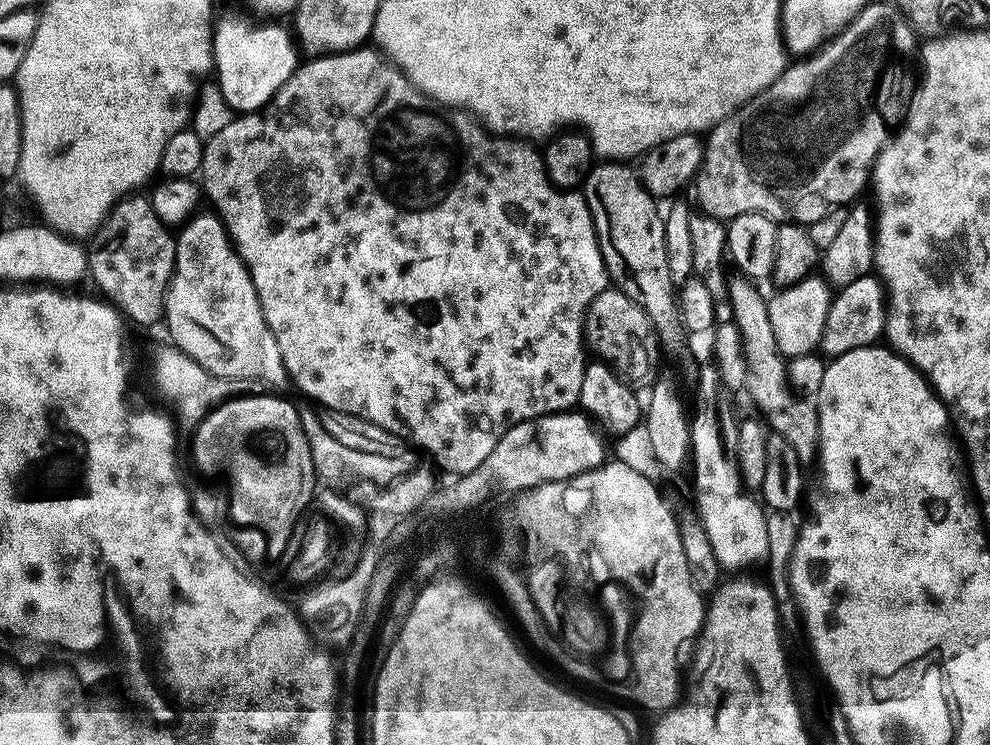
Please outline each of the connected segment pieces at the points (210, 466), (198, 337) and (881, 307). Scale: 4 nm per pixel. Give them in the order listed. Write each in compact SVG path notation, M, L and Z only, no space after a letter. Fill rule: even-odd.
M246 394L242 397L233 397L231 400L225 400L223 403L213 408L205 417L199 426L193 431L192 436L192 456L195 464L206 474L217 470L220 464L222 448L232 442L236 442L246 436L258 432L276 432L288 444L288 454L284 459L274 461L274 467L264 468L262 474L254 476L254 484L246 484L248 496L256 502L258 512L264 516L262 522L270 524L270 536L267 538L267 557L271 561L279 561L279 558L289 540L289 536L295 524L292 518L294 514L303 515L307 510L306 506L313 503L318 485L316 486L316 476L314 468L314 446L305 431L302 430L301 416L299 407L293 405L290 401L280 398L278 394L268 394L272 396L251 396Z
M195 213L191 218L184 221L179 229L176 241L176 261L174 262L174 270L172 271L172 281L168 283L168 293L164 299L164 315L163 319L168 320L168 332L172 335L171 343L185 352L191 360L198 362L198 366L202 366L212 376L221 376L227 380L242 380L251 382L257 380L260 384L269 384L269 389L280 390L283 384L289 383L288 371L282 362L282 354L278 350L278 342L274 342L274 334L270 330L270 326L266 326L266 318L262 314L262 306L258 302L258 294L254 290L254 282L248 273L248 267L244 264L244 259L236 252L236 245L232 242L232 237L228 235L228 230L224 226L224 221L217 213L210 214Z
M869 274L850 282L850 286L839 289L832 297L832 305L826 316L826 326L822 330L819 351L825 357L841 356L850 350L870 348L876 339L884 336L888 321L888 301L886 289L875 275Z

